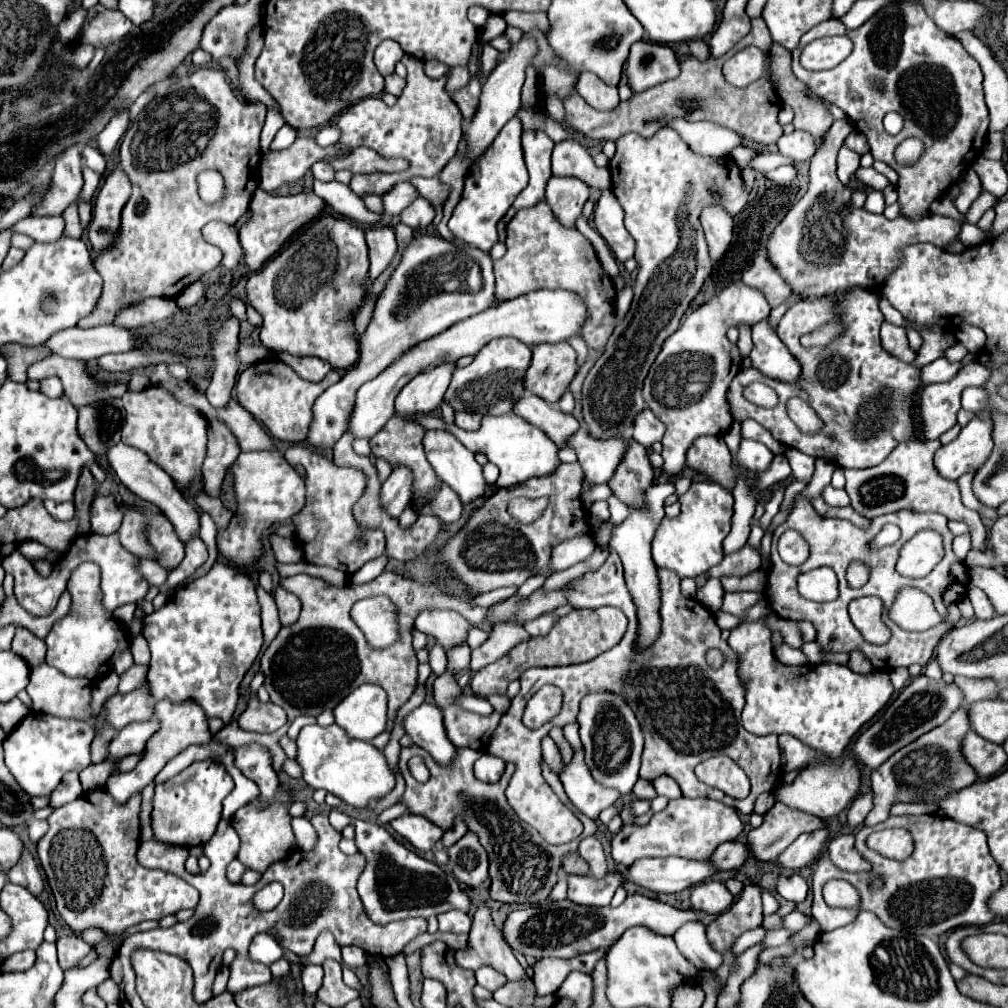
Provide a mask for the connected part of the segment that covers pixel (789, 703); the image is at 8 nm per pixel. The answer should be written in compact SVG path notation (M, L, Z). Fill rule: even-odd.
M764 616L758 622L744 624L744 630L730 632L728 638L728 646L738 656L738 676L746 690L744 728L756 736L792 734L828 756L840 756L860 726L888 704L892 696L888 672L878 670L860 676L836 662L784 666L772 654L770 634Z

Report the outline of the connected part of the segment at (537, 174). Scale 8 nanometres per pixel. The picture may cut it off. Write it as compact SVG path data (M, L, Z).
M524 130L522 148L524 148L524 158L526 158L530 180L528 180L528 186L516 196L512 204L516 210L534 206L536 202L544 198L544 186L548 178L552 176L550 156L552 156L554 142L542 130Z

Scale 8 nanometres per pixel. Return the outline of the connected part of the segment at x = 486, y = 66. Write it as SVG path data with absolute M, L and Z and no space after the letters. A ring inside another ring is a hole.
M484 44L484 50L482 50L482 58L480 58L480 62L482 62L482 66L480 66L480 74L482 76L488 76L490 72L492 72L492 68L496 66L496 62L498 62L498 50L494 50L490 44Z

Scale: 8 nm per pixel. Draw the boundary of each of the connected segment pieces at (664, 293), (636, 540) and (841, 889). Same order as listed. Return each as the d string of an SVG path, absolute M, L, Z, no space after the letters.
M660 128L652 138L642 138L638 134L624 134L616 142L616 154L608 164L612 174L612 192L620 206L624 208L624 226L636 240L636 262L638 262L638 276L634 282L634 300L630 306L630 312L618 326L614 328L604 354L596 360L596 364L590 368L584 388L582 388L582 410L584 410L584 422L594 438L612 438L620 434L620 430L626 430L630 426L630 420L638 412L644 410L644 398L642 398L642 380L648 374L648 368L656 360L664 340L676 332L680 326L682 314L688 310L692 298L702 288L702 282L708 276L710 270L710 254L706 240L702 238L702 226L698 222L700 210L706 204L720 204L730 214L738 214L746 200L748 192L742 188L740 180L740 168L732 164L732 176L726 168L724 158L702 158L696 156L678 132L672 128Z
M664 482L664 484L654 484L650 488L646 488L644 492L644 506L630 506L630 516L614 527L612 532L612 548L618 552L622 564L624 564L624 576L626 576L626 584L628 590L638 606L638 622L640 622L640 630L638 630L638 642L642 644L642 648L646 644L652 644L652 640L660 634L660 614L658 614L658 602L660 602L660 594L658 594L658 576L656 576L656 564L652 560L650 554L650 542L654 538L654 532L660 524L660 520L664 518L664 498L668 498L670 494L674 494L674 484L672 482Z
M828 880L824 884L824 900L832 902L832 906L858 908L858 890L846 880Z

